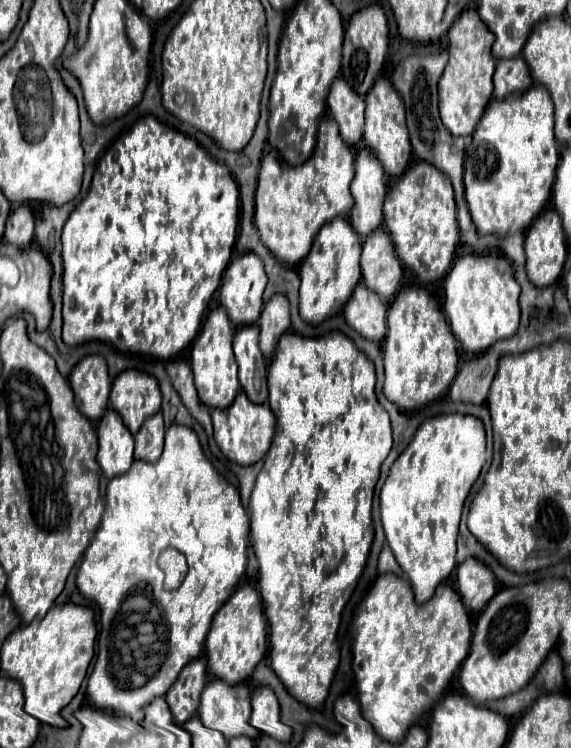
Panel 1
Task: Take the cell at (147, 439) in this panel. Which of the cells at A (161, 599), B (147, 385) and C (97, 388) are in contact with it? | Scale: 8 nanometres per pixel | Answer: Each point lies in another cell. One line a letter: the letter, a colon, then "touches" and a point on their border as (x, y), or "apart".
A: touches (160, 454)
B: touches (144, 421)
C: apart

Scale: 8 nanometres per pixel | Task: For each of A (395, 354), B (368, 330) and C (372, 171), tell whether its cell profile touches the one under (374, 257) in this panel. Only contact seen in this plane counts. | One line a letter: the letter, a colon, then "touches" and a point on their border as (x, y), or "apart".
A: touches (396, 294)
B: touches (374, 293)
C: touches (373, 231)

